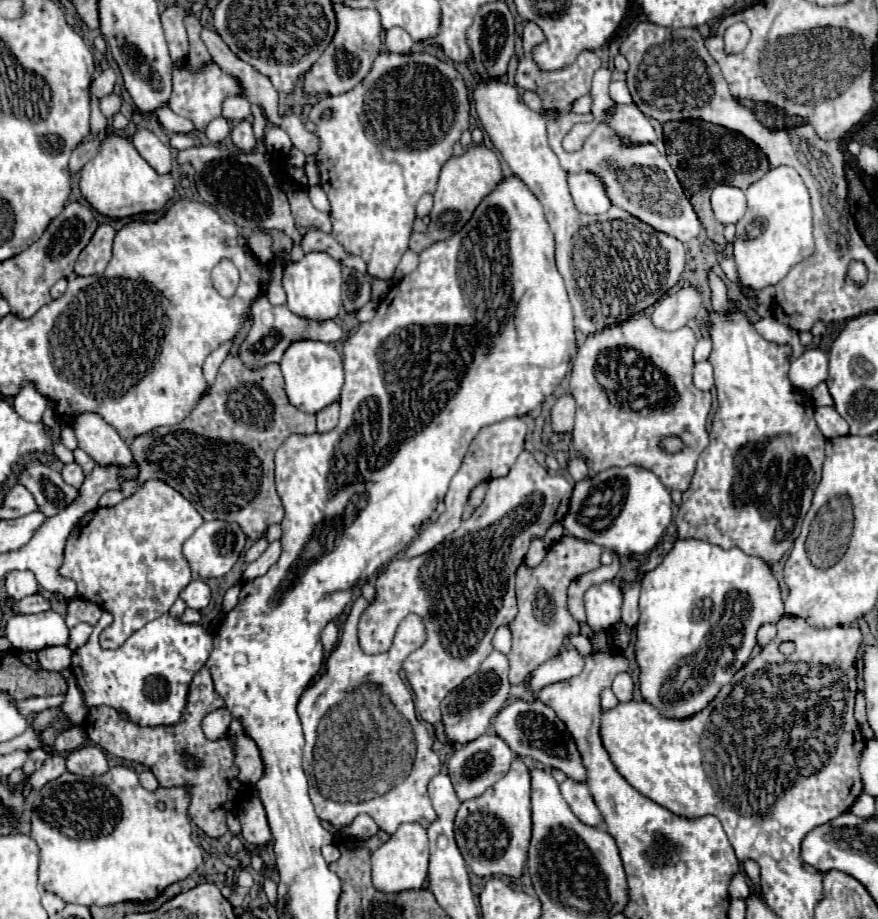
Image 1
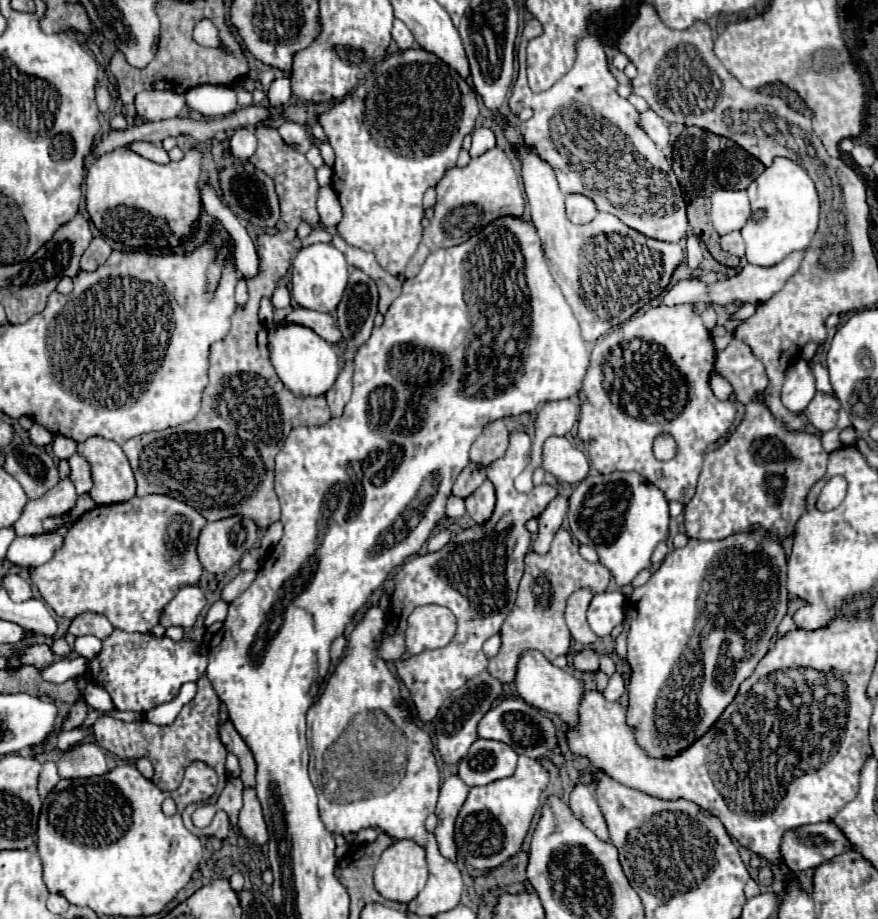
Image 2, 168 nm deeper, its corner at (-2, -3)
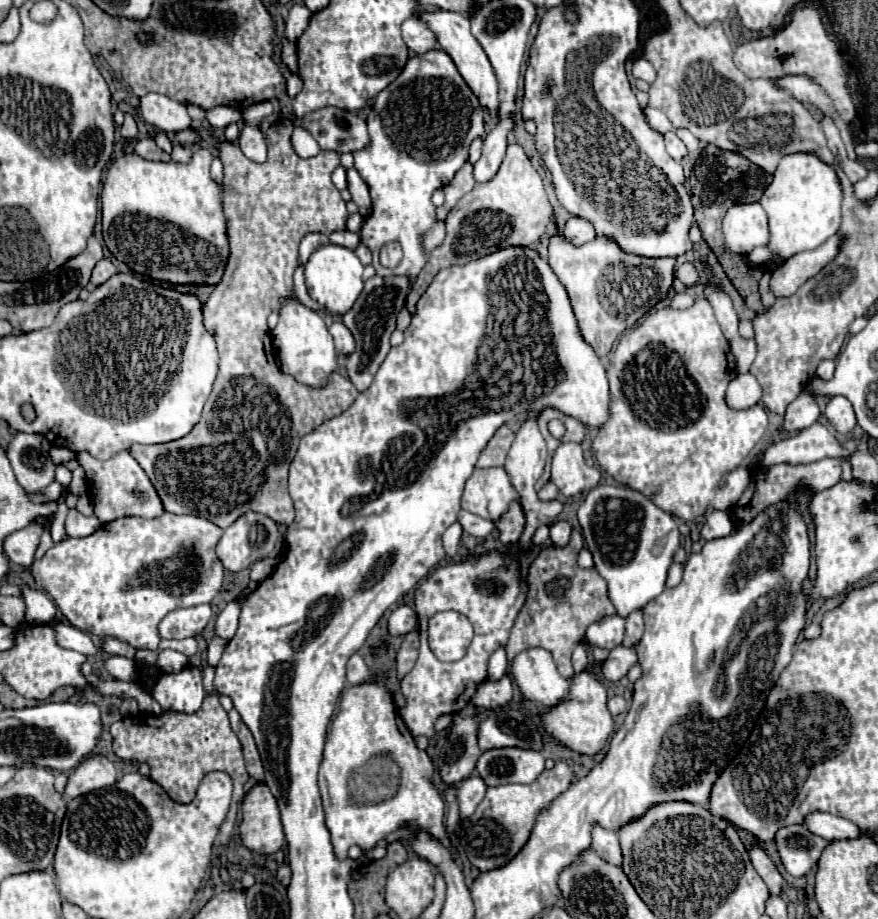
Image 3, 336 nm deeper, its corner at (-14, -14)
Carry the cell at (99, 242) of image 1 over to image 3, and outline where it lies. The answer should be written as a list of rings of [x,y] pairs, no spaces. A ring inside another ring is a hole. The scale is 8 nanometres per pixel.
[[[102,258],[96,266],[94,266],[94,272],[92,272],[92,284],[94,286],[100,286],[100,284],[104,284],[110,276],[114,276],[118,270],[116,270],[116,266],[108,260],[108,258]]]

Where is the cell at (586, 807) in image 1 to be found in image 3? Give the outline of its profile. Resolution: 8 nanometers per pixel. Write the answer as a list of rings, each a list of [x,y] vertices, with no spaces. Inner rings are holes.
[[[594,824],[592,828],[592,848],[610,864],[622,866],[622,854],[618,844],[618,834],[610,832],[608,828],[602,828],[600,824]]]

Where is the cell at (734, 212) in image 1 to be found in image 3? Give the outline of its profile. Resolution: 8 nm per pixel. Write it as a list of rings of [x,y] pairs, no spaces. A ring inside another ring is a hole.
[[[758,202],[730,206],[722,220],[722,230],[728,248],[736,254],[748,254],[756,246],[768,244],[766,212]]]

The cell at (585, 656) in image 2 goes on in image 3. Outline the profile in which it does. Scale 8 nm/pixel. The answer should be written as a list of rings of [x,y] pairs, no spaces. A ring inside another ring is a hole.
[[[618,646],[610,652],[610,656],[602,662],[602,674],[606,680],[618,682],[622,676],[626,676],[626,672],[630,670],[630,666],[634,666],[638,662],[638,656],[634,652],[634,648],[624,648]]]

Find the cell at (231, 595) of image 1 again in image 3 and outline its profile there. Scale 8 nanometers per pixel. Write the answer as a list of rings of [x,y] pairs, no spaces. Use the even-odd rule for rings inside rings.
[[[214,636],[214,638],[210,640],[210,644],[208,644],[208,664],[210,664],[210,666],[216,666],[216,664],[218,664],[220,656],[222,656],[222,652],[224,652],[224,646],[226,646],[226,642],[224,642],[220,636]]]

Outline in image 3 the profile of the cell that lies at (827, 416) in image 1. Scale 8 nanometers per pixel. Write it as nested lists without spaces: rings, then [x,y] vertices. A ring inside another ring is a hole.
[[[832,396],[826,404],[824,416],[836,428],[838,434],[850,434],[856,430],[856,416],[852,404],[844,396]]]

